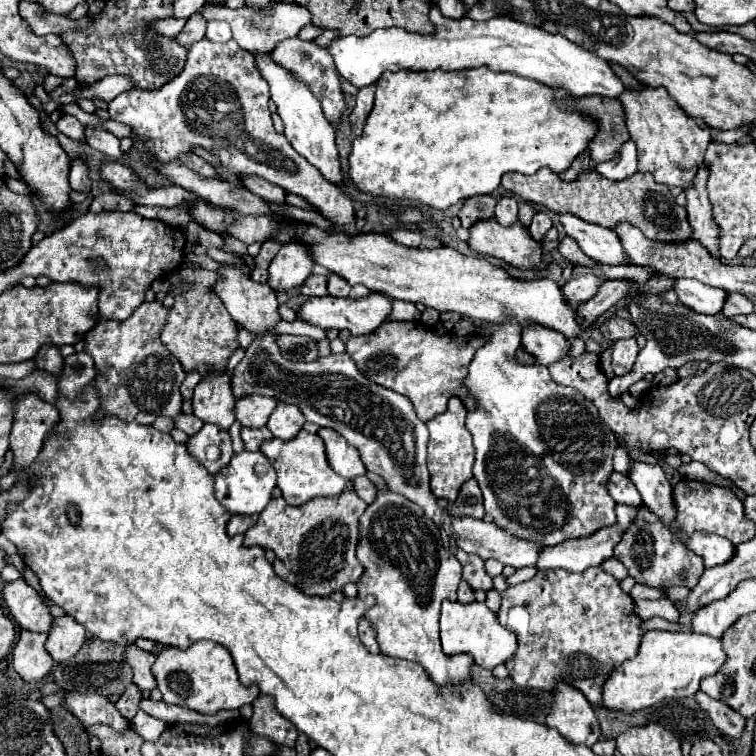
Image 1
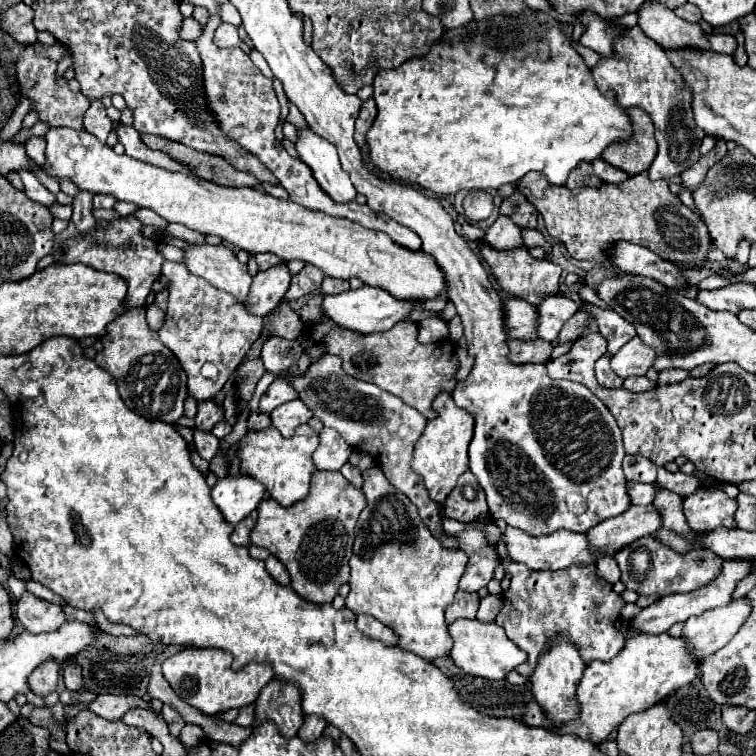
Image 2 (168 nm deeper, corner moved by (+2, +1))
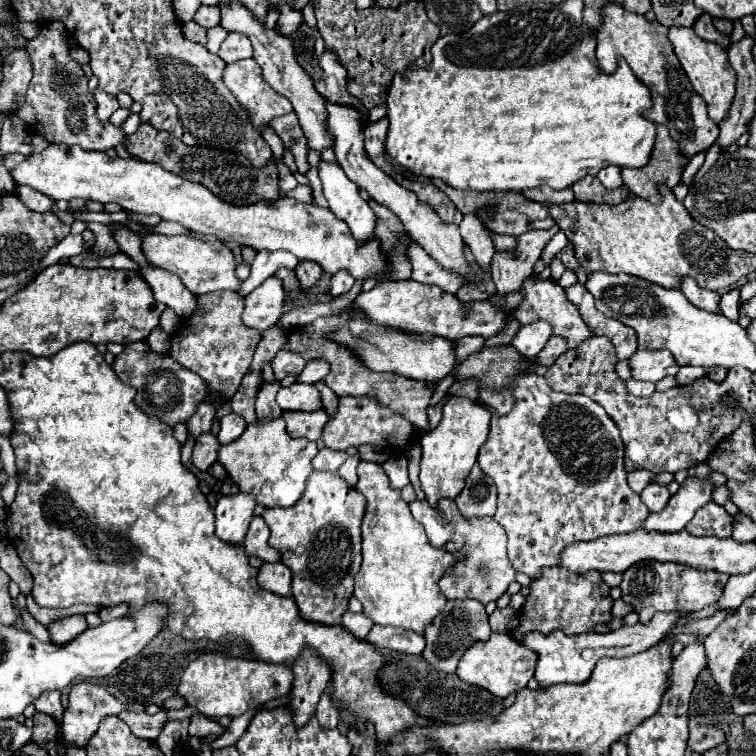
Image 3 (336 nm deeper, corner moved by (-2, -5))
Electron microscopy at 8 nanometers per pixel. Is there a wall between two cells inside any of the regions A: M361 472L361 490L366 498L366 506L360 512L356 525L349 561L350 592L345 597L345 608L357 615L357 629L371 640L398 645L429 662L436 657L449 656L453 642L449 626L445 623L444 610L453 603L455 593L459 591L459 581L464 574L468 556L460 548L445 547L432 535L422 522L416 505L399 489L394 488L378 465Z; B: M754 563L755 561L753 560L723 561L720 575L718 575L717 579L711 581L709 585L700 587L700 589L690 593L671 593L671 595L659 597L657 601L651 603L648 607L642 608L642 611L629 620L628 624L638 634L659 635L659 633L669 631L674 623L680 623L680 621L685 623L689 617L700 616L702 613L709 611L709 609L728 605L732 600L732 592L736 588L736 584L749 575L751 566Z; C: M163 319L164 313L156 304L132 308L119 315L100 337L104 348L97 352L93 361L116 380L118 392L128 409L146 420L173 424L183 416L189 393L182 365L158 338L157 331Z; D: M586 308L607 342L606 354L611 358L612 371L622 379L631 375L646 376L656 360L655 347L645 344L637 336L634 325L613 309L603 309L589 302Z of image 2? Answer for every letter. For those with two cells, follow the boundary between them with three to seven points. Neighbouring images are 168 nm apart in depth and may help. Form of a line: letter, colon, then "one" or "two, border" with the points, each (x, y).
A: two, border (357, 616), (361, 613), (368, 614), (386, 624), (395, 634), (397, 644)
B: one
C: two, border (147, 308), (145, 311), (146, 323), (156, 332)
D: two, border (636, 336), (633, 336), (610, 357)

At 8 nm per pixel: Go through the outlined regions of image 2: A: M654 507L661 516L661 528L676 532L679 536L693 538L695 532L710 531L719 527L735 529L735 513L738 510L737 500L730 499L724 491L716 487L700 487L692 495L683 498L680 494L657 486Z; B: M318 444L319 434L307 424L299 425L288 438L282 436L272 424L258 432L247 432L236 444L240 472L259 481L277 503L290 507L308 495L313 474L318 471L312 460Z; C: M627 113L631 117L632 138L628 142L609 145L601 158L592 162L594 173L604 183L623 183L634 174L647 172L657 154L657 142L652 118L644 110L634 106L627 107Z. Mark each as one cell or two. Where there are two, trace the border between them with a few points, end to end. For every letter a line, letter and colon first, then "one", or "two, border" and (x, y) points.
A: two, border (683, 498), (683, 516), (687, 525), (694, 532)
B: one
C: two, border (600, 158), (620, 168), (629, 176)

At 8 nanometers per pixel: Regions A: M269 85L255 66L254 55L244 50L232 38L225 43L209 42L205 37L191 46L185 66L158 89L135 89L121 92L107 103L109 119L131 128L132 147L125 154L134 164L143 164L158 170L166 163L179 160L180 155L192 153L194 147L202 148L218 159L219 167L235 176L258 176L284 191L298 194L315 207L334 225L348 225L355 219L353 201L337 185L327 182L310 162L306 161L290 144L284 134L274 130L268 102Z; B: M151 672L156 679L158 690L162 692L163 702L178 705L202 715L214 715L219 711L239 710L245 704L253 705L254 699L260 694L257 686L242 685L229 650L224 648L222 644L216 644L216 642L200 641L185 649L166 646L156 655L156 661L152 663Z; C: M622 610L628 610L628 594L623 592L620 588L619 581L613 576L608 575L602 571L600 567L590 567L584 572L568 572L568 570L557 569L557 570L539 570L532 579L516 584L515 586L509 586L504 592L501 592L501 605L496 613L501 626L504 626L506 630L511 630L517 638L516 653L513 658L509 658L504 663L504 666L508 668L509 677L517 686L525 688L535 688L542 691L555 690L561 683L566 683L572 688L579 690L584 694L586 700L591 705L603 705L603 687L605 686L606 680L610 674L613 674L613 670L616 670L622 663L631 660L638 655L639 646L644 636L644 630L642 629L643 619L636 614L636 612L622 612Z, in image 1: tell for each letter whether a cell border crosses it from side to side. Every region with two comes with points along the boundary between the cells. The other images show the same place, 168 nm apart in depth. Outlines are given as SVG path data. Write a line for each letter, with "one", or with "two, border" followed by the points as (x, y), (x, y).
A: one
B: one
C: one

